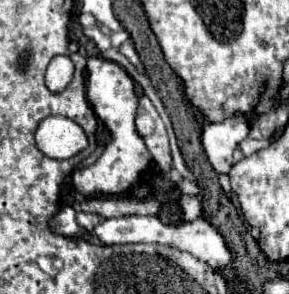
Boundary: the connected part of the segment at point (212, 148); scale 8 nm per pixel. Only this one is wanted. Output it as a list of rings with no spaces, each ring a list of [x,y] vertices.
[[[233,115],[219,123],[205,123],[201,143],[217,173],[229,173],[233,151],[239,141],[249,135],[249,119],[245,115]]]

